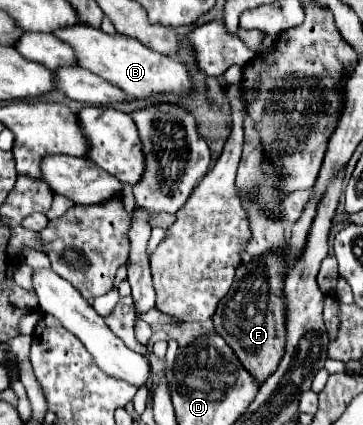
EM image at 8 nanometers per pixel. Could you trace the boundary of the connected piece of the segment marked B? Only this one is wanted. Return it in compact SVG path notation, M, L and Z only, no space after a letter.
M82 23L72 25L70 29L56 29L54 35L74 49L76 63L80 67L92 71L104 81L110 81L112 85L118 85L118 89L122 89L128 97L150 97L154 93L166 91L184 93L192 87L186 67L180 61L144 47L138 39L124 35L106 35L104 31Z

